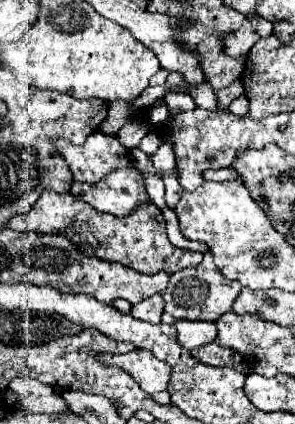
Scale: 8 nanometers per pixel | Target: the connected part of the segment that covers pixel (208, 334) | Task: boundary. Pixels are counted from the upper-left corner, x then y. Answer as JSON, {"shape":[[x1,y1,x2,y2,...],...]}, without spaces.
{"shape":[[175,320,173,326,177,328,177,340,185,350,199,348,209,344,217,338,217,328,213,322,189,322,189,320]]}

